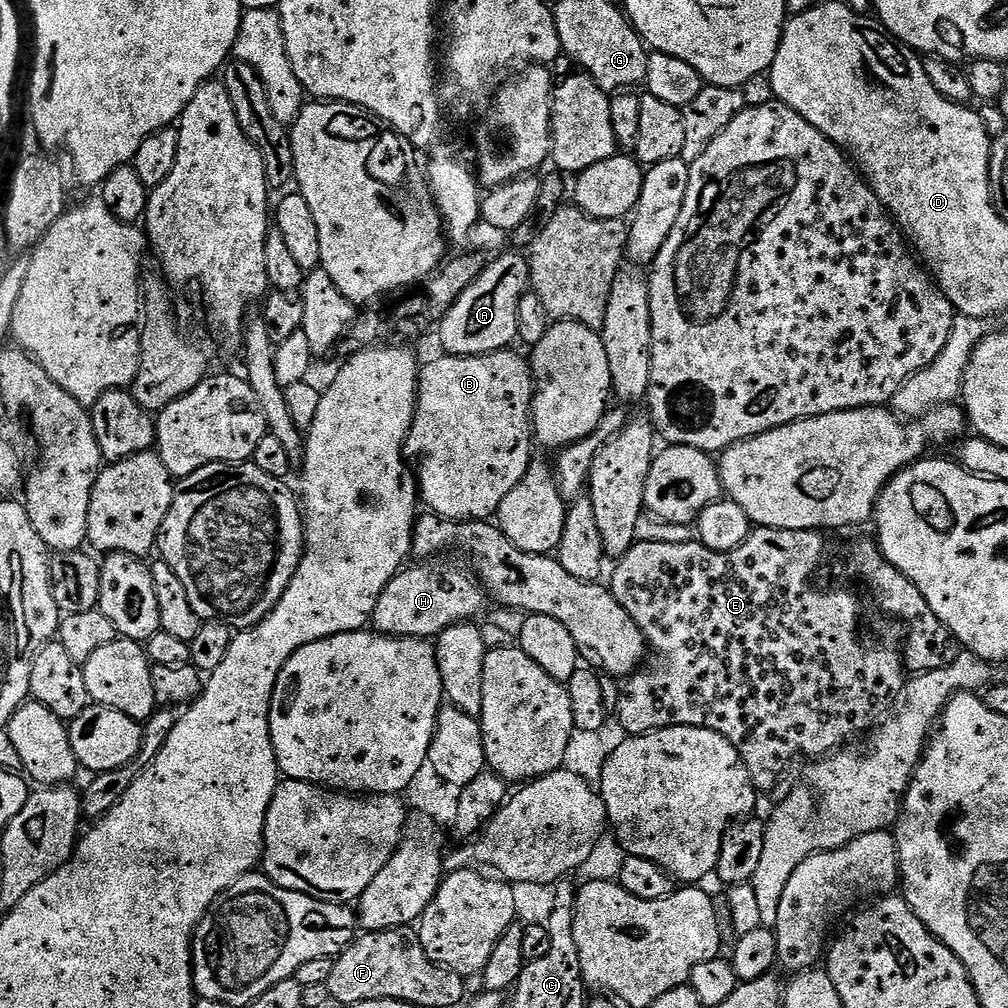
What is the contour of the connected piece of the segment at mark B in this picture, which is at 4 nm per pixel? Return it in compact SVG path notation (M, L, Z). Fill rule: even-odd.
M505 350L502 352L491 352L481 356L450 356L440 354L437 360L432 360L428 365L421 367L418 372L418 387L416 389L416 413L412 419L412 429L408 432L408 440L404 443L404 451L409 457L424 456L420 464L420 484L418 483L418 496L421 501L429 504L435 515L445 520L457 522L484 522L495 517L500 508L502 498L522 482L529 464L534 459L534 437L532 435L532 393L534 385L532 382L532 370L527 359L524 360L516 353L516 350Z

